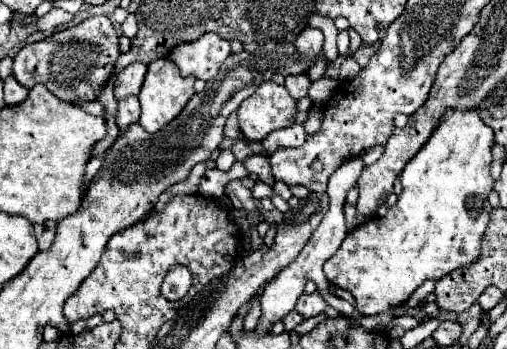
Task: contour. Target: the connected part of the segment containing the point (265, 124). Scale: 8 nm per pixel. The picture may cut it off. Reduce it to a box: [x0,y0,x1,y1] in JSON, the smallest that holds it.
[238,81,296,141]

